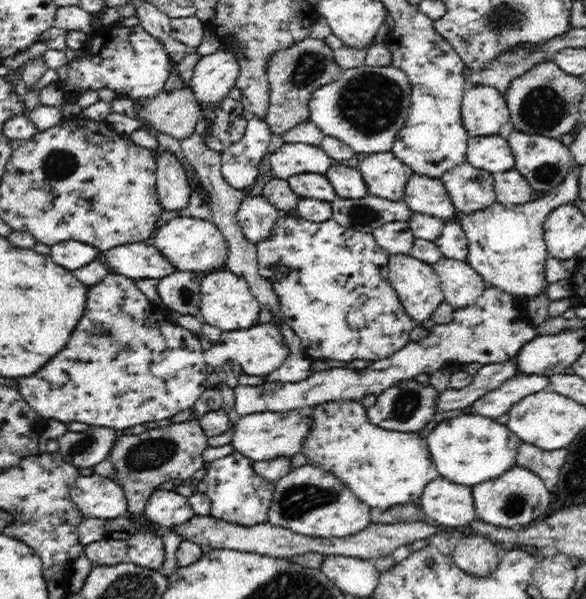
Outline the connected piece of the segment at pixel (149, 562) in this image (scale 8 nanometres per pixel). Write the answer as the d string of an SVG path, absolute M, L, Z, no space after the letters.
M136 532L136 535L127 539L127 561L136 565L158 570L165 560L164 542L160 536L152 532Z

